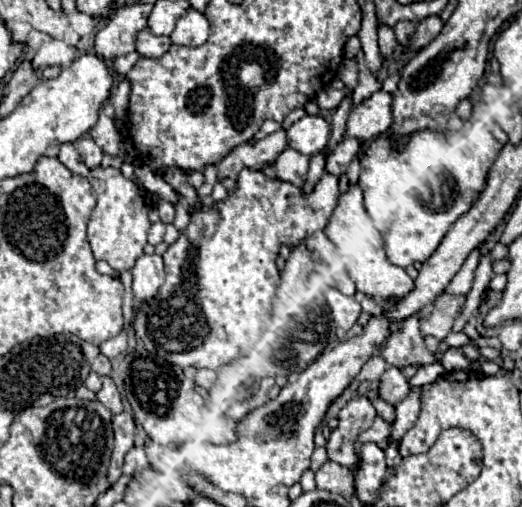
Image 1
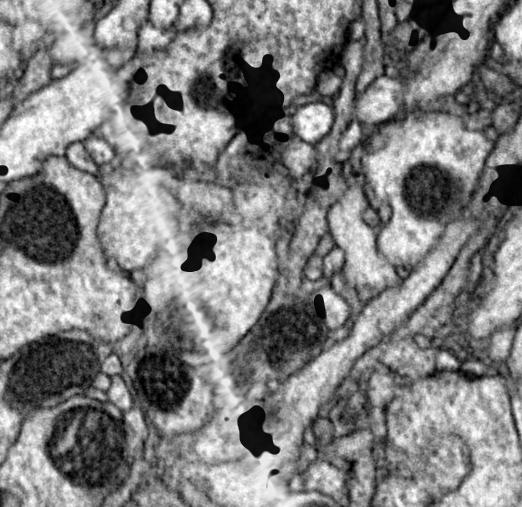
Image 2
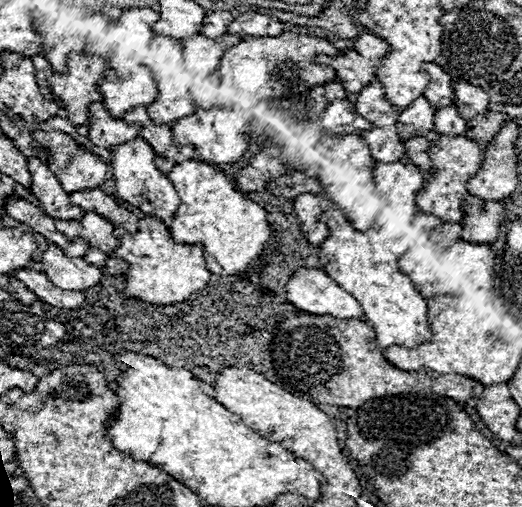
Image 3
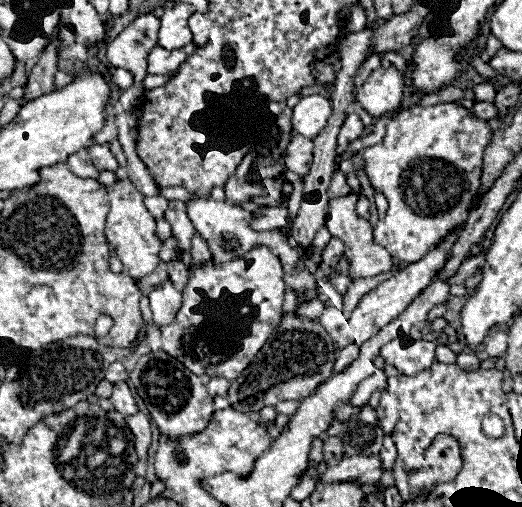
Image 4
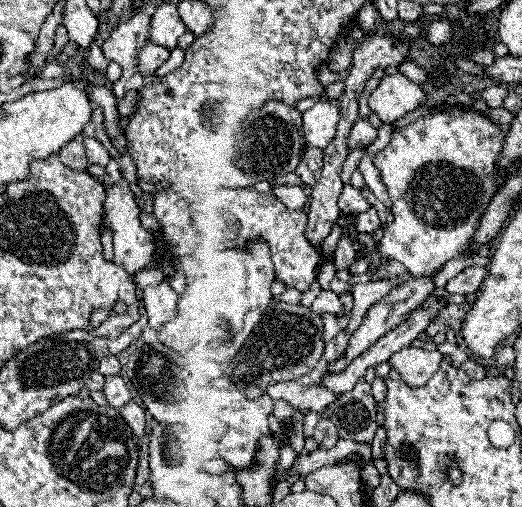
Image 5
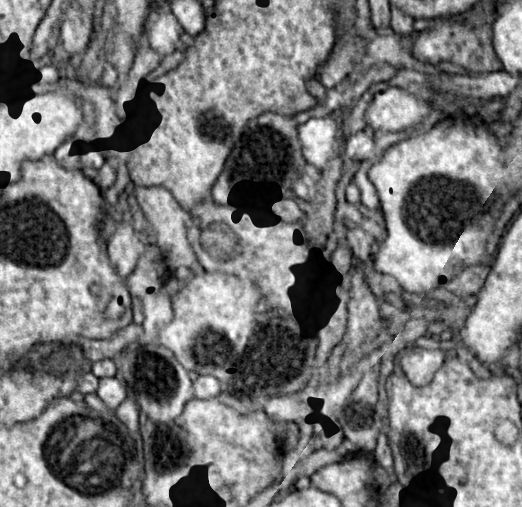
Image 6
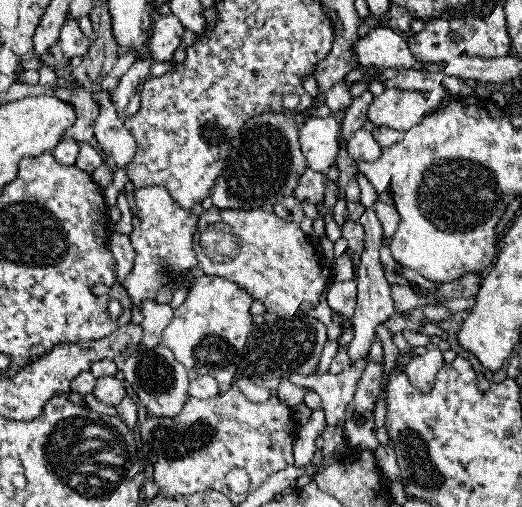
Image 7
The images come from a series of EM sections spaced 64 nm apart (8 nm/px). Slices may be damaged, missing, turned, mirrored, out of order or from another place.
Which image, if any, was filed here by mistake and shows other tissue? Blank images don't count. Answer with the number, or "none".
3

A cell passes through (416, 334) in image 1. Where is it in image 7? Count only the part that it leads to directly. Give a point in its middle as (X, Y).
(422, 371)

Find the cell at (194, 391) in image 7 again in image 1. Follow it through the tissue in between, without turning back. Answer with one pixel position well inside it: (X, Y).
(206, 378)

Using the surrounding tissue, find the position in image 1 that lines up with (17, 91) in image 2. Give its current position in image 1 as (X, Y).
(8, 91)

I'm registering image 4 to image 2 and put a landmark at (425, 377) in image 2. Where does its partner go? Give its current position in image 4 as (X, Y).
(421, 371)

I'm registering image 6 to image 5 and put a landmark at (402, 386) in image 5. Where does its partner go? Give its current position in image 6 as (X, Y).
(408, 384)

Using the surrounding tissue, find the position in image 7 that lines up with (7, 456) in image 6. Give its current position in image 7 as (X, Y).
(6, 456)

